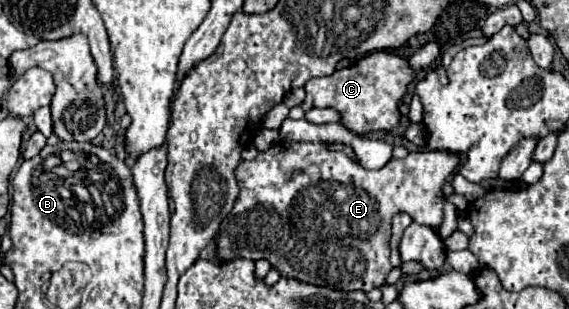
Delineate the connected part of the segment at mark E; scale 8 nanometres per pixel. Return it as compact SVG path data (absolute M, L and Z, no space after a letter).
M280 141L280 143L272 145L266 151L260 151L256 155L256 159L248 161L248 167L242 169L242 173L238 169L234 171L238 187L240 187L240 195L238 195L238 199L234 203L234 209L220 223L220 229L218 229L218 235L216 235L216 253L218 253L218 259L220 261L230 261L230 259L240 259L240 257L252 259L252 261L266 259L286 279L298 279L298 281L304 281L304 283L310 283L310 285L316 285L316 287L334 287L338 291L364 291L364 293L368 293L374 287L384 285L384 279L386 279L386 275L392 269L392 265L390 265L390 245L388 245L392 217L396 213L404 211L416 223L422 223L422 225L428 225L428 227L436 229L442 223L442 199L444 199L442 183L454 173L454 169L458 167L458 163L460 163L460 157L454 155L454 153L446 153L446 151L426 151L426 153L422 153L422 151L416 151L416 153L408 153L404 159L392 157L378 171L368 171L362 165L358 165L354 159L350 159L346 153L330 149L328 143L292 143L292 141Z

